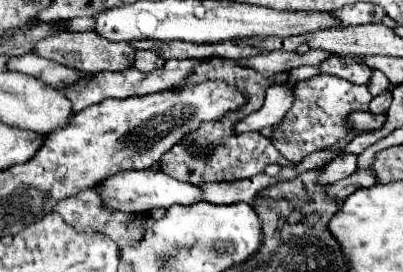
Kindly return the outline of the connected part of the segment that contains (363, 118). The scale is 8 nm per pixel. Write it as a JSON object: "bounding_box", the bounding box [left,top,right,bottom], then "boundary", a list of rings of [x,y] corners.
{"bounding_box":[349,112,387,132],"boundary":[[[353,112],[353,116],[349,116],[349,120],[353,120],[353,132],[369,132],[369,130],[379,130],[383,128],[387,114],[373,114],[373,112]]]}

